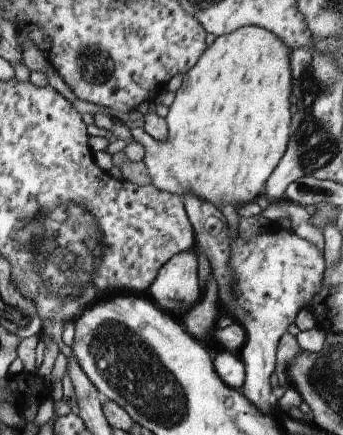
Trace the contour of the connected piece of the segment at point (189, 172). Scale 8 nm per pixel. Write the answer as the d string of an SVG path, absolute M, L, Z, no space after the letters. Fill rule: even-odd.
M245 26L233 33L216 36L214 43L199 58L198 63L187 73L184 73L181 86L174 93L175 97L169 106L169 112L166 117L168 138L164 142L160 142L153 139L144 129L131 130L133 139L143 146L143 162L150 173L151 185L161 191L179 194L180 196L193 192L201 199L210 201L215 207L219 203L235 207L242 206L253 202L257 195L265 193L266 183L269 181L270 175L274 173L275 167L278 167L278 163L282 161L290 141L290 123L293 121L291 119L291 109L289 109L291 107L291 101L289 101L289 97L291 97L291 74L293 74L293 68L290 66L290 53L292 50L274 32L259 26Z

